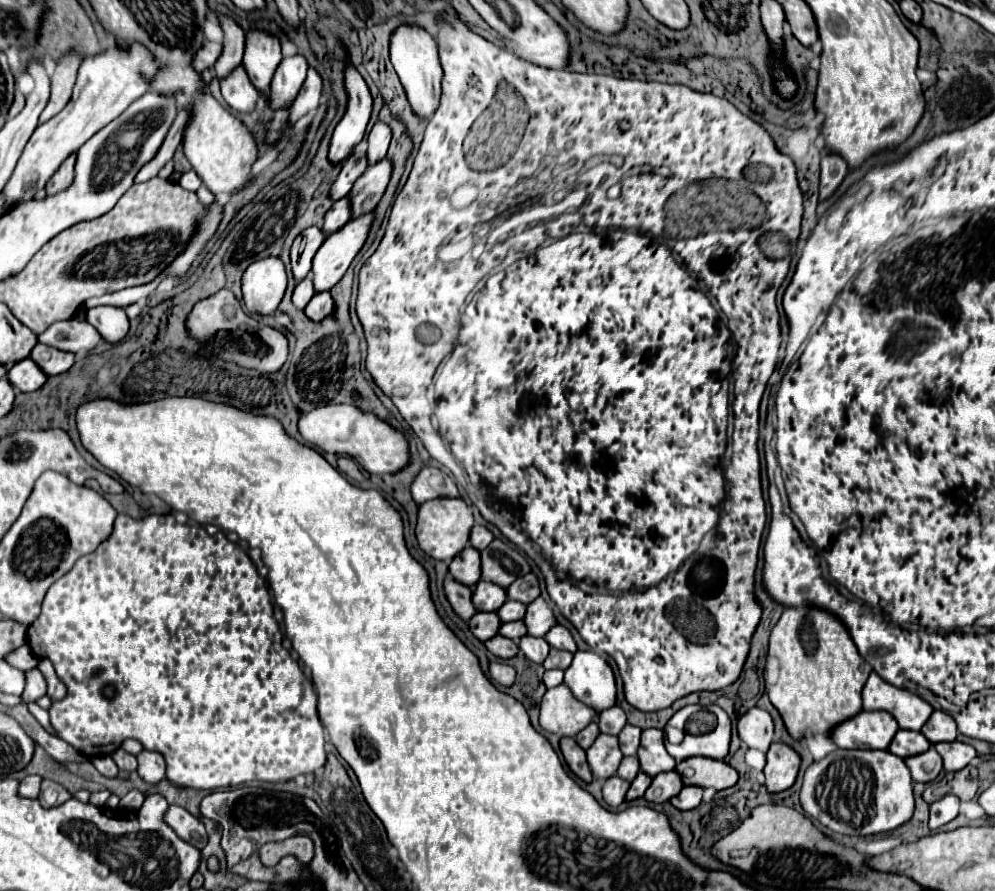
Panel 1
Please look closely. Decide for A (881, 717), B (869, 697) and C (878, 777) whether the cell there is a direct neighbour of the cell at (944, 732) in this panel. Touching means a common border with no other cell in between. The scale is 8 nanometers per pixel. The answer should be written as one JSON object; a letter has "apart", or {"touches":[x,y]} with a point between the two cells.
{"A":"apart","B":{"touches":[926,721]},"C":"apart"}

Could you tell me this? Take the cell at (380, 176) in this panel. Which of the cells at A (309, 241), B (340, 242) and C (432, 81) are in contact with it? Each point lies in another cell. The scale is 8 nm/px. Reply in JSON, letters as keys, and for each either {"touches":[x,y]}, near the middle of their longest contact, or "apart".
{"A":"apart","B":{"touches":[362,213]},"C":"apart"}

